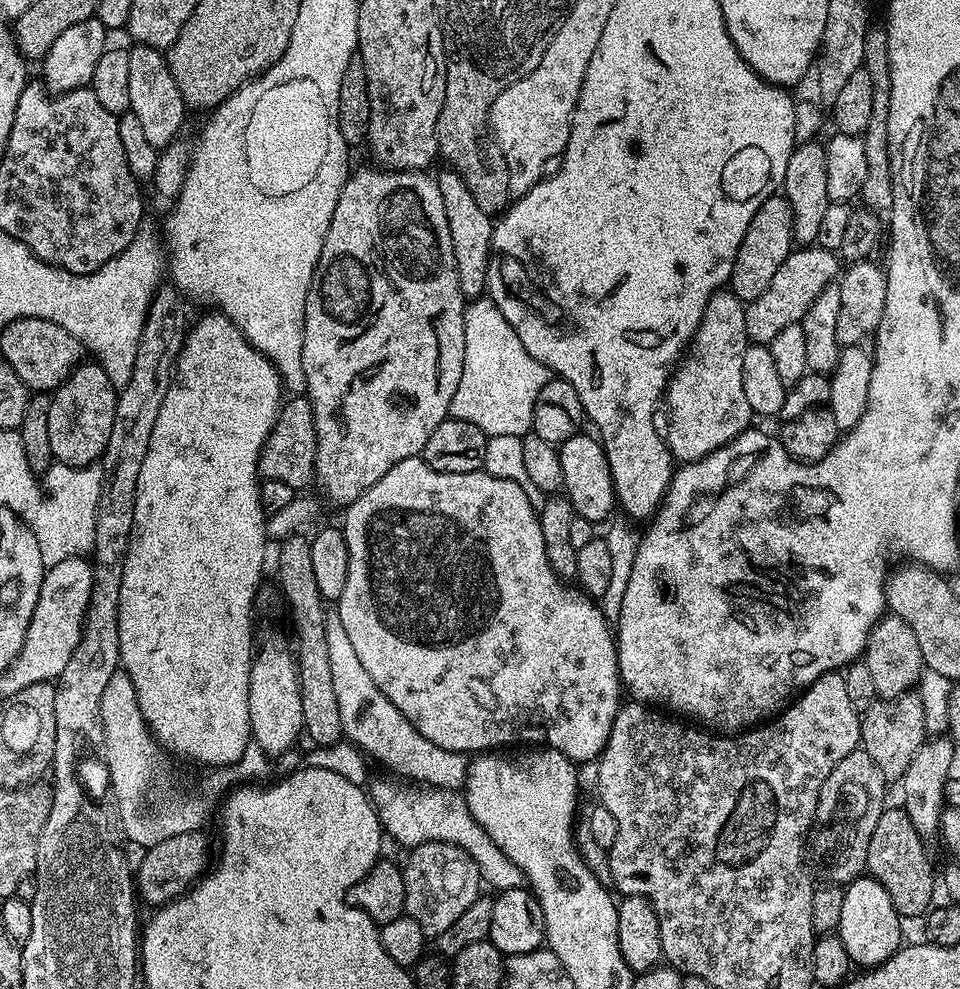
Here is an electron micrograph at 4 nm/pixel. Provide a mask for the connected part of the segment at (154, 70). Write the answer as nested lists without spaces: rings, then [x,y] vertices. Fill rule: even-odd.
[[[136,44],[129,49],[128,57],[130,58],[129,93],[131,102],[129,111],[140,119],[145,131],[145,137],[149,140],[150,146],[154,146],[159,152],[163,151],[177,141],[179,137],[177,135],[184,124],[184,118],[188,112],[187,107],[181,96],[181,91],[178,90],[177,83],[174,81],[174,76],[170,74],[167,57],[159,49]]]

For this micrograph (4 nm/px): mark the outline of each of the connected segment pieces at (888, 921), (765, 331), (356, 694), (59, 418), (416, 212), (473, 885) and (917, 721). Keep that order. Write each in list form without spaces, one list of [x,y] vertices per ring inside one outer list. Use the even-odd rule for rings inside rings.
[[[861,874],[857,880],[844,888],[842,902],[842,922],[838,935],[842,946],[846,946],[846,954],[853,965],[861,966],[864,970],[880,967],[887,962],[895,952],[900,951],[900,917],[894,910],[894,902],[890,902],[890,894],[879,884],[874,877]]]
[[[800,246],[792,251],[778,266],[778,274],[774,274],[770,286],[766,286],[766,291],[758,294],[745,307],[746,314],[746,334],[753,344],[771,345],[774,338],[786,326],[799,324],[804,319],[804,315],[810,306],[814,306],[814,298],[826,290],[826,286],[833,283],[841,275],[842,260],[837,253],[827,252],[825,248],[819,246]]]
[[[332,612],[326,617],[328,649],[330,650],[330,674],[334,674],[334,694],[338,698],[338,714],[342,714],[344,736],[356,745],[360,751],[371,755],[380,764],[385,764],[392,772],[405,776],[405,781],[415,782],[429,789],[460,790],[468,783],[469,757],[462,752],[442,750],[434,746],[430,738],[424,738],[413,724],[374,686],[374,678],[366,674],[350,638],[346,638],[346,628],[339,613]]]
[[[81,362],[77,364],[76,369],[66,378],[66,382],[51,393],[50,450],[52,451],[52,459],[57,464],[65,464],[75,468],[87,468],[95,465],[103,457],[106,446],[110,442],[110,430],[114,426],[118,389],[101,364],[91,363]]]
[[[383,166],[360,168],[349,175],[342,186],[334,218],[326,230],[322,254],[318,258],[316,273],[308,291],[306,314],[304,315],[304,337],[300,345],[303,383],[308,383],[307,399],[312,401],[312,413],[316,423],[316,475],[315,483],[336,504],[347,506],[354,501],[378,478],[385,476],[391,468],[398,466],[411,456],[420,456],[430,434],[438,430],[443,420],[449,419],[448,407],[454,402],[458,382],[462,382],[464,365],[464,310],[466,298],[458,286],[458,270],[454,262],[454,246],[450,243],[450,226],[446,226],[446,210],[442,206],[442,194],[435,179],[423,171],[397,172]]]
[[[430,841],[418,845],[407,853],[408,861],[402,864],[406,882],[406,902],[402,908],[422,926],[425,937],[437,938],[457,922],[472,903],[482,896],[479,866],[474,858],[456,844]]]
[[[905,693],[896,700],[877,699],[865,709],[861,721],[861,745],[874,762],[883,770],[885,781],[901,781],[913,762],[914,754],[927,739],[926,710],[919,693]]]

